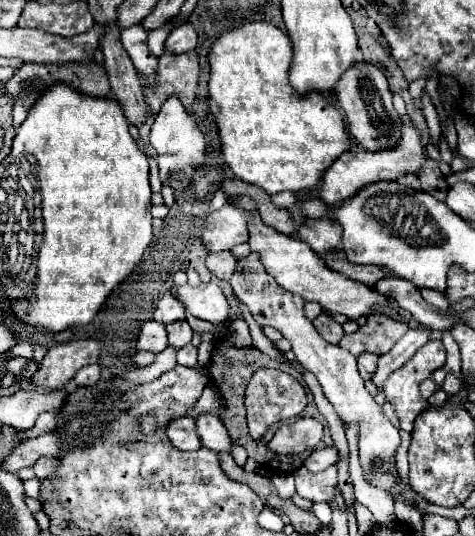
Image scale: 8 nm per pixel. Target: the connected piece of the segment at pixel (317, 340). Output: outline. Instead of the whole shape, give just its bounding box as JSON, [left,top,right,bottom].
[229,254,419,508]

